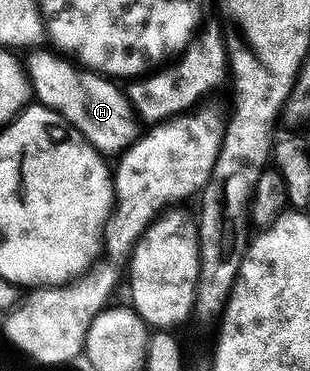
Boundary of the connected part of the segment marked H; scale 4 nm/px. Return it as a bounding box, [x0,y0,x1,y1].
[25,48,141,155]

